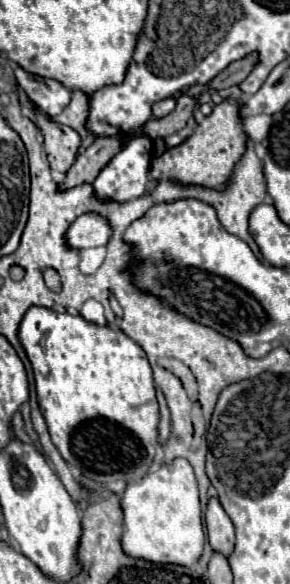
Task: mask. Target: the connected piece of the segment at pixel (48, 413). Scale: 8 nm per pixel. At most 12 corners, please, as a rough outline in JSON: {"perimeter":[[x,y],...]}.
{"perimeter":[[31,307],[17,335],[61,457],[141,479],[159,423],[145,351]]}

